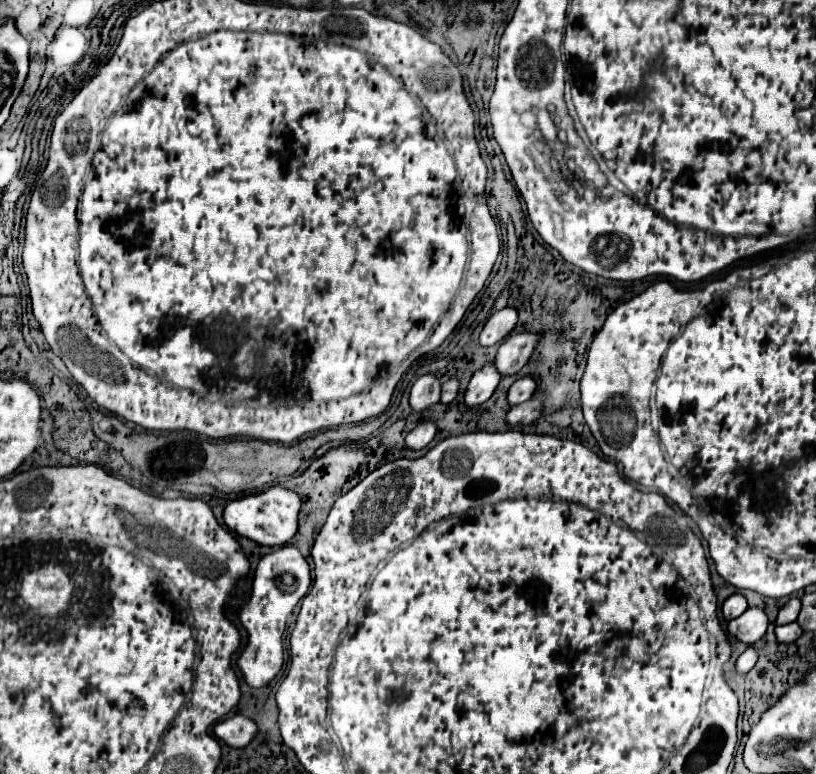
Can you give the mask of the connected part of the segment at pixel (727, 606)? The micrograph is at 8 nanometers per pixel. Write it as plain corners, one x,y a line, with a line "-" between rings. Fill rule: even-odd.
732,594
722,606
722,614
726,620
732,620
732,618
738,618
740,614
744,614
746,608
748,608
746,598
742,594

